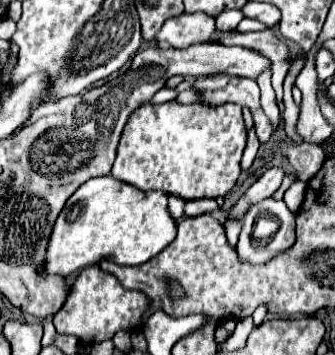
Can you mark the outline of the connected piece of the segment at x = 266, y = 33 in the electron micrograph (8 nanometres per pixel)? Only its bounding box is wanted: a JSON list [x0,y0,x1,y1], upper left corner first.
[214,29,290,101]

